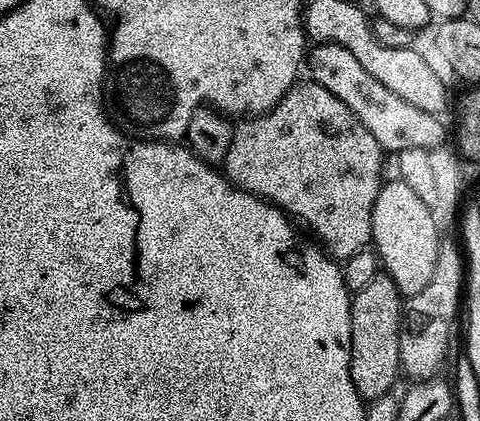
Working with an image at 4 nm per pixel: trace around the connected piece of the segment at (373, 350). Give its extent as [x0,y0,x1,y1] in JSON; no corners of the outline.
[350,270,403,401]

